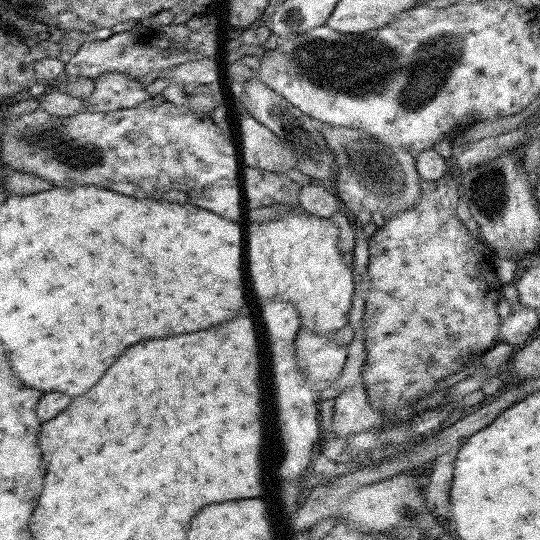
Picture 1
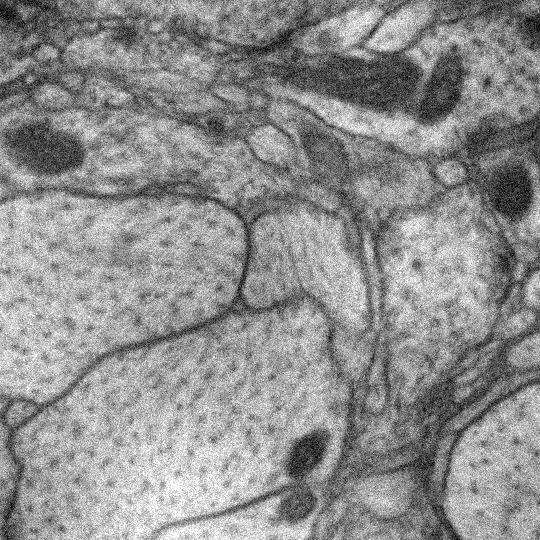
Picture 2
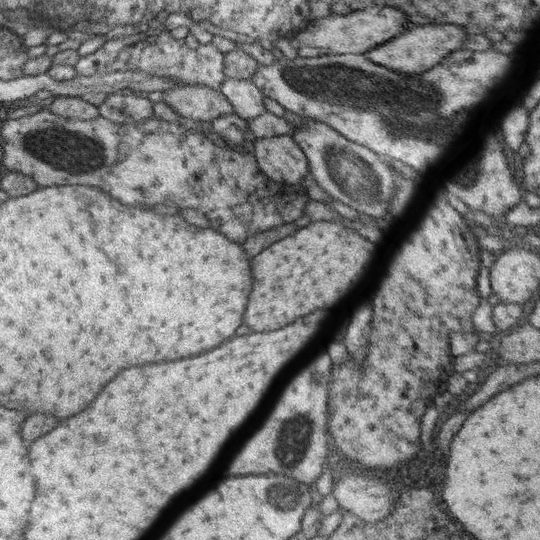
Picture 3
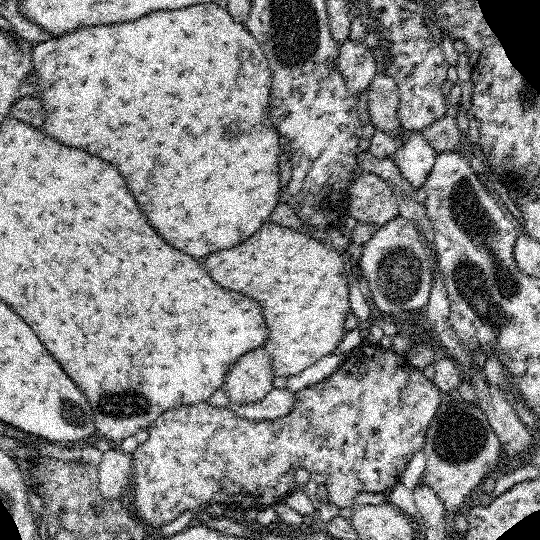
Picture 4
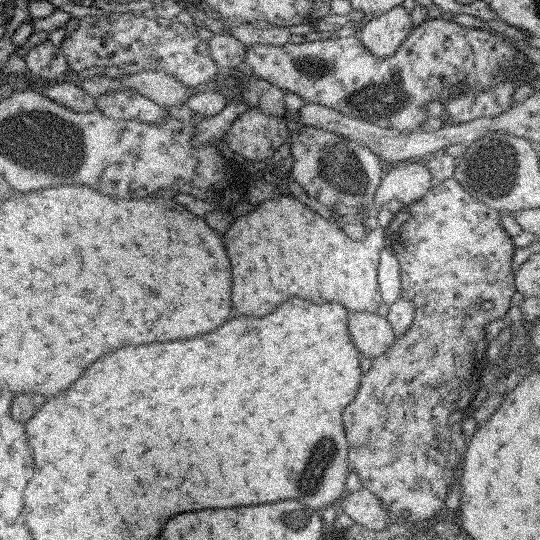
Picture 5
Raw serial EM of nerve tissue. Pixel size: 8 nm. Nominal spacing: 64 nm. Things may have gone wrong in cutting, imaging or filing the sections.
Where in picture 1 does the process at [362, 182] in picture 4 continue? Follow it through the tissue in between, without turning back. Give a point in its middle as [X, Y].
[253, 144]

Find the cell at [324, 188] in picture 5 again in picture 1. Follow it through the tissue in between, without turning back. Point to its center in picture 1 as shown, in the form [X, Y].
[304, 138]

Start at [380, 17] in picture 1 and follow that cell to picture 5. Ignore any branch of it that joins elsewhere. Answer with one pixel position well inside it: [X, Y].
[382, 37]

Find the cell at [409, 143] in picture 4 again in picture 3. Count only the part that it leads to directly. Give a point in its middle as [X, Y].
[246, 99]

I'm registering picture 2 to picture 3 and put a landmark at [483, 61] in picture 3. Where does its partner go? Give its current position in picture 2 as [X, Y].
[443, 33]

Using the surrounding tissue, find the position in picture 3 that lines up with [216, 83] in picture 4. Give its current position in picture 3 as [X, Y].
[76, 240]

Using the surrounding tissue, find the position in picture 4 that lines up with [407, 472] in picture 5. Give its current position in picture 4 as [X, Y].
[159, 483]

